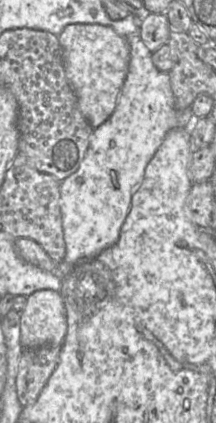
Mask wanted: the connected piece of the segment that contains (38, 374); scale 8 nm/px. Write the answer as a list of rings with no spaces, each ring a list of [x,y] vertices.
[[[61,345],[25,348],[18,365],[16,392],[22,407],[33,404],[58,365]]]

